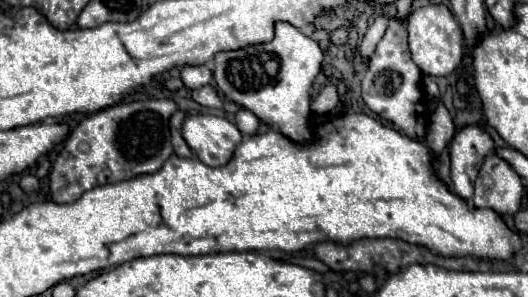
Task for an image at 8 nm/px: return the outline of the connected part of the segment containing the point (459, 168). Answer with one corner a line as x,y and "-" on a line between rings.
477,124
463,126
451,142
451,182
453,192
465,200
471,198
479,164
495,150
489,132

